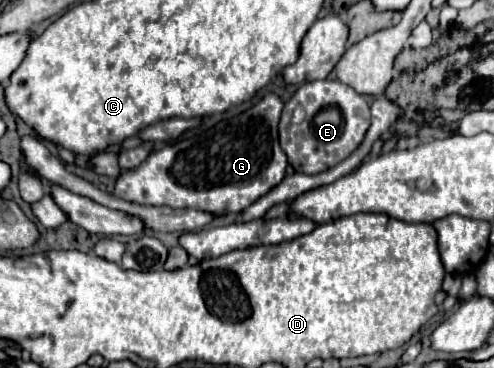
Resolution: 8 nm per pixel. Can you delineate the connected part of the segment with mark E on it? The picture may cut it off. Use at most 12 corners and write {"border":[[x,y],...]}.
{"border":[[339,80],[303,84],[285,104],[289,164],[317,174],[369,130],[369,104]]}

